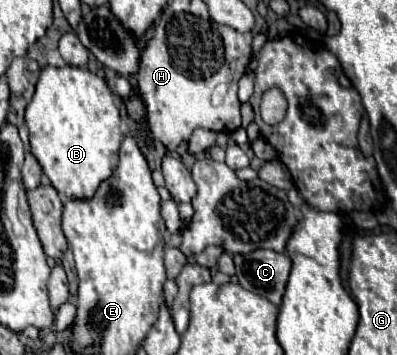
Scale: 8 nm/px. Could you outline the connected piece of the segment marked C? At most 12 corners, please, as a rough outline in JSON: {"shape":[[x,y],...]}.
{"shape":[[288,254],[234,256],[242,288],[282,304],[292,268]]}

